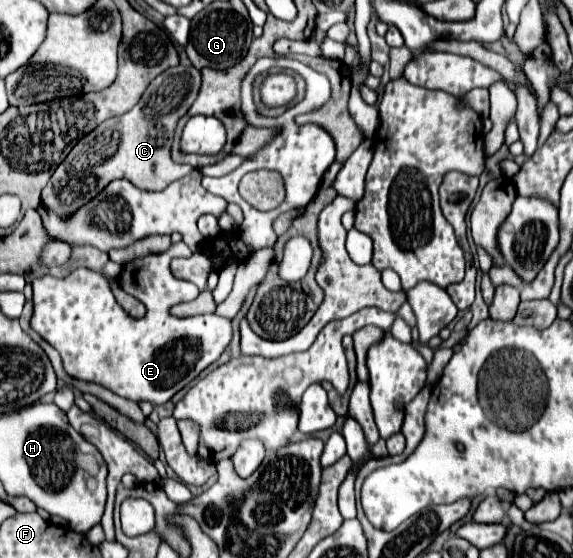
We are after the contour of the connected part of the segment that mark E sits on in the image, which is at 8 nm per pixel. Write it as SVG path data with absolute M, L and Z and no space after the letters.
M178 242L178 244L172 244L162 254L150 254L122 268L118 280L128 294L144 302L144 306L148 308L144 318L132 318L130 314L126 314L124 308L116 302L108 280L104 280L94 270L76 268L66 278L54 278L50 274L40 276L32 280L34 312L30 318L30 328L60 352L64 370L68 376L84 382L100 384L132 402L166 404L178 390L190 384L206 366L216 362L232 338L228 318L220 318L216 314L204 314L204 316L194 316L184 320L170 316L168 310L172 306L178 302L190 302L200 294L196 286L190 286L186 280L180 280L170 272L170 262L174 258L188 258L190 254L192 254L190 248L184 242Z

